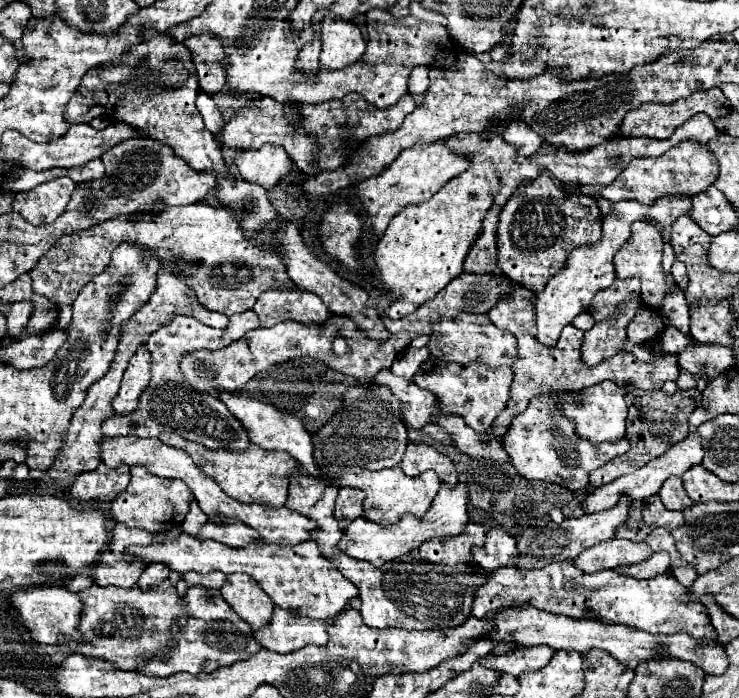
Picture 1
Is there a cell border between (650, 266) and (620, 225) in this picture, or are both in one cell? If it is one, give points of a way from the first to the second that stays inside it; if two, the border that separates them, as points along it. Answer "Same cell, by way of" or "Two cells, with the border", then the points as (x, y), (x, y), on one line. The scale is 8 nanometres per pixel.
Two cells, with the border (613, 262), (617, 250), (622, 245), (625, 245), (625, 242), (630, 238), (630, 227), (634, 221), (645, 220), (651, 221), (654, 224)

